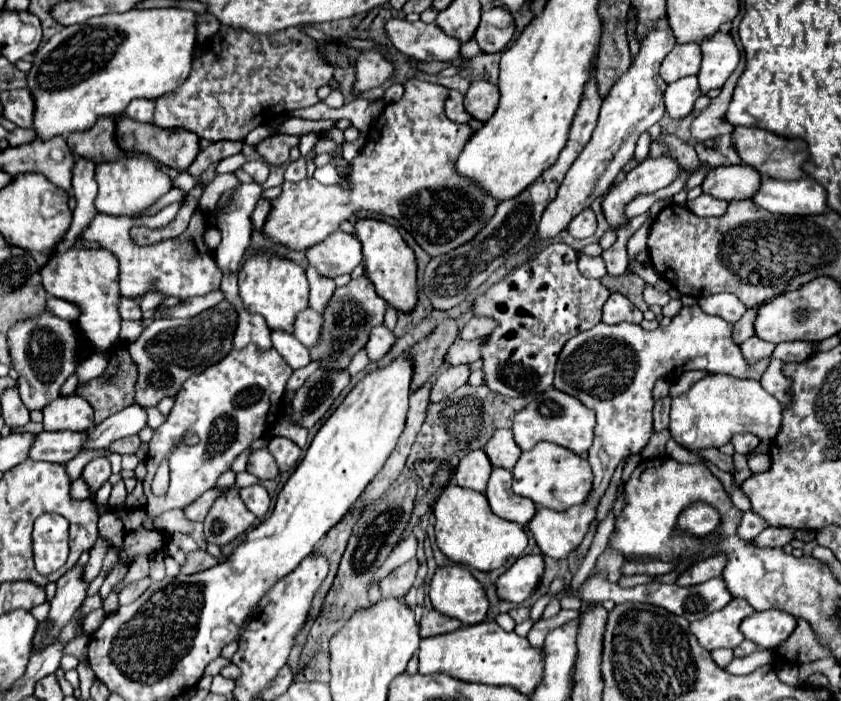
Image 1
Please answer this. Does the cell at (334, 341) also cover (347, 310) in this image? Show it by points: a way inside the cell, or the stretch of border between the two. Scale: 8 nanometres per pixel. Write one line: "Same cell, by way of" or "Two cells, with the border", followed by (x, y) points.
Same cell, by way of (338, 326)

